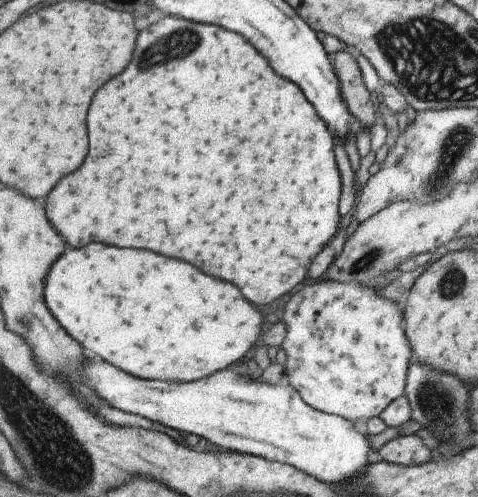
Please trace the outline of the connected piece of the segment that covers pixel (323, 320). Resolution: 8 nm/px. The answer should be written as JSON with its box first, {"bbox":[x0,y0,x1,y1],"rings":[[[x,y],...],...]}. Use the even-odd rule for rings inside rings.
{"bbox":[284,277,410,427],"rings":[[[324,277],[314,280],[304,289],[295,294],[286,306],[284,313],[284,321],[288,323],[289,333],[285,342],[285,349],[288,355],[286,364],[286,375],[289,381],[298,389],[298,392],[304,397],[309,405],[322,412],[344,417],[346,420],[352,421],[360,427],[363,427],[371,418],[379,417],[380,413],[399,396],[404,395],[406,388],[407,370],[410,364],[410,343],[406,340],[403,320],[403,310],[398,309],[396,303],[392,299],[382,299],[375,294],[376,290],[362,286],[356,283],[334,282]]]}

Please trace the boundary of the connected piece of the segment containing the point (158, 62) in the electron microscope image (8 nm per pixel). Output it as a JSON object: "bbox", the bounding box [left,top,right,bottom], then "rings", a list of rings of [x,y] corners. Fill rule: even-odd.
{"bbox":[47,16,344,306],"rings":[[[168,16],[142,31],[139,38],[140,48],[136,50],[136,60],[132,62],[132,68],[112,78],[100,90],[100,96],[96,96],[90,120],[92,156],[88,156],[88,164],[84,164],[80,172],[66,176],[56,186],[56,192],[51,192],[47,202],[49,219],[76,248],[84,248],[92,242],[106,242],[130,248],[152,248],[156,252],[164,252],[166,256],[188,260],[198,268],[204,268],[204,272],[212,272],[212,276],[232,280],[254,304],[266,306],[270,302],[276,302],[278,298],[290,294],[296,286],[306,282],[308,268],[312,268],[312,264],[316,264],[316,260],[324,256],[324,248],[328,248],[328,244],[332,244],[332,240],[340,236],[341,220],[344,220],[344,216],[340,214],[342,174],[338,160],[335,159],[334,138],[327,124],[308,102],[307,93],[292,80],[276,74],[268,58],[264,58],[240,34],[212,24],[196,24],[184,18]]]}

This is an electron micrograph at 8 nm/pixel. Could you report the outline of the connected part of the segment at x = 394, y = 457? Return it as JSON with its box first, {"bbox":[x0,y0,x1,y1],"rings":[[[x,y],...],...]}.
{"bbox":[377,434,433,466],"rings":[[[408,434],[397,436],[383,444],[377,454],[377,458],[395,465],[416,466],[424,464],[432,459],[433,453],[424,441],[416,436]]]}

